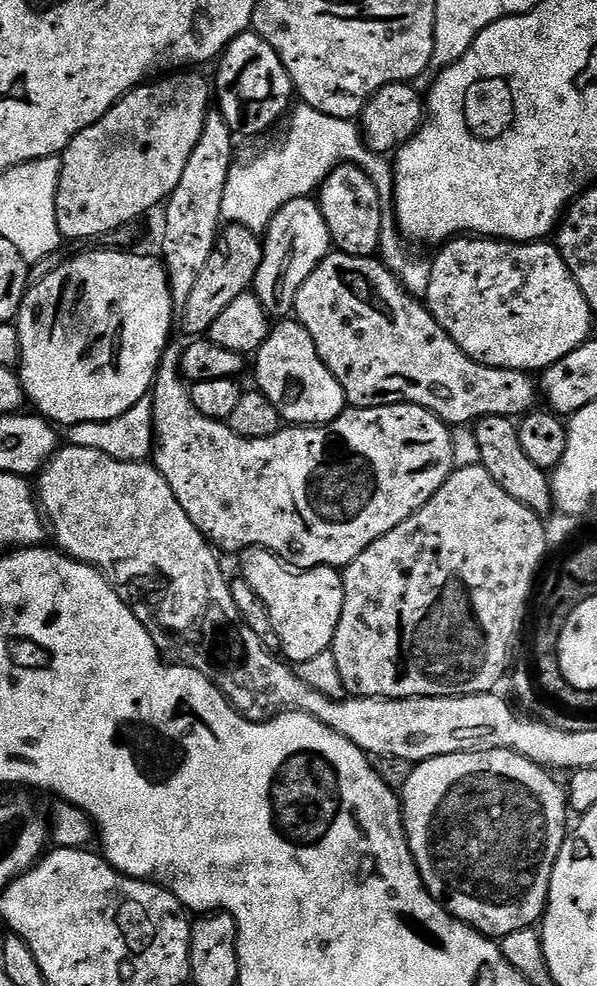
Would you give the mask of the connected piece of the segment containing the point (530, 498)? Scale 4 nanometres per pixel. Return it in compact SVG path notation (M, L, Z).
M488 416L484 420L477 420L474 424L478 450L480 451L480 464L510 494L510 498L518 498L537 516L548 518L554 512L552 499L552 481L549 473L543 468L534 466L530 458L526 458L526 450L522 450L520 430L515 419L507 416Z

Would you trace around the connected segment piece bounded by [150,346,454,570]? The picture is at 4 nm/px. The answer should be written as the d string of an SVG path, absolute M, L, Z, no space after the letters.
M169 346L164 349L164 357L160 360L160 366L156 370L156 378L150 389L152 405L154 406L154 430L156 442L154 445L154 466L166 478L170 490L174 490L174 498L178 498L178 506L186 510L186 518L198 526L198 530L217 549L225 548L228 552L239 554L247 548L264 548L279 556L285 564L296 570L305 568L335 568L343 569L362 550L366 550L382 534L394 530L406 518L410 518L422 507L425 502L441 488L454 471L452 462L452 432L449 425L432 413L429 408L423 408L417 404L383 404L377 408L349 407L330 426L284 426L265 440L247 440L234 430L229 428L223 420L206 418L198 406L194 406L192 393L186 383L181 370L180 358L182 352L178 347Z

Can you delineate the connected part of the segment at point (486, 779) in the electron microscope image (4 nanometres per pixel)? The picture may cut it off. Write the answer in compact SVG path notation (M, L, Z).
M495 748L485 752L463 752L462 754L446 754L438 758L423 760L421 764L411 769L408 781L402 788L402 811L404 814L404 829L408 835L408 845L414 854L414 862L422 874L422 882L428 887L428 893L440 903L456 920L468 924L474 931L481 932L489 938L503 938L506 934L514 934L514 930L526 930L539 925L544 908L548 904L550 878L554 870L554 862L562 850L566 837L570 832L570 809L565 789L555 780L549 769L530 762L528 758L511 752Z

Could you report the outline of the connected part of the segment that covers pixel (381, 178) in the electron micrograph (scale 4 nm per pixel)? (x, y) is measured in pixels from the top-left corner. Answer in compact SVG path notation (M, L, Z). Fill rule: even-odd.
M303 102L295 105L291 113L292 122L288 126L288 133L281 138L277 144L261 150L257 156L249 160L237 159L232 165L230 174L226 178L226 190L222 194L222 214L228 224L237 224L243 228L249 228L257 234L267 233L272 219L288 202L294 202L303 196L311 197L319 189L328 175L340 167L341 164L354 164L363 170L374 182L381 198L388 198L394 192L394 168L388 164L383 155L379 152L371 152L364 138L361 129L353 121L340 118L330 118L328 114L322 114Z

